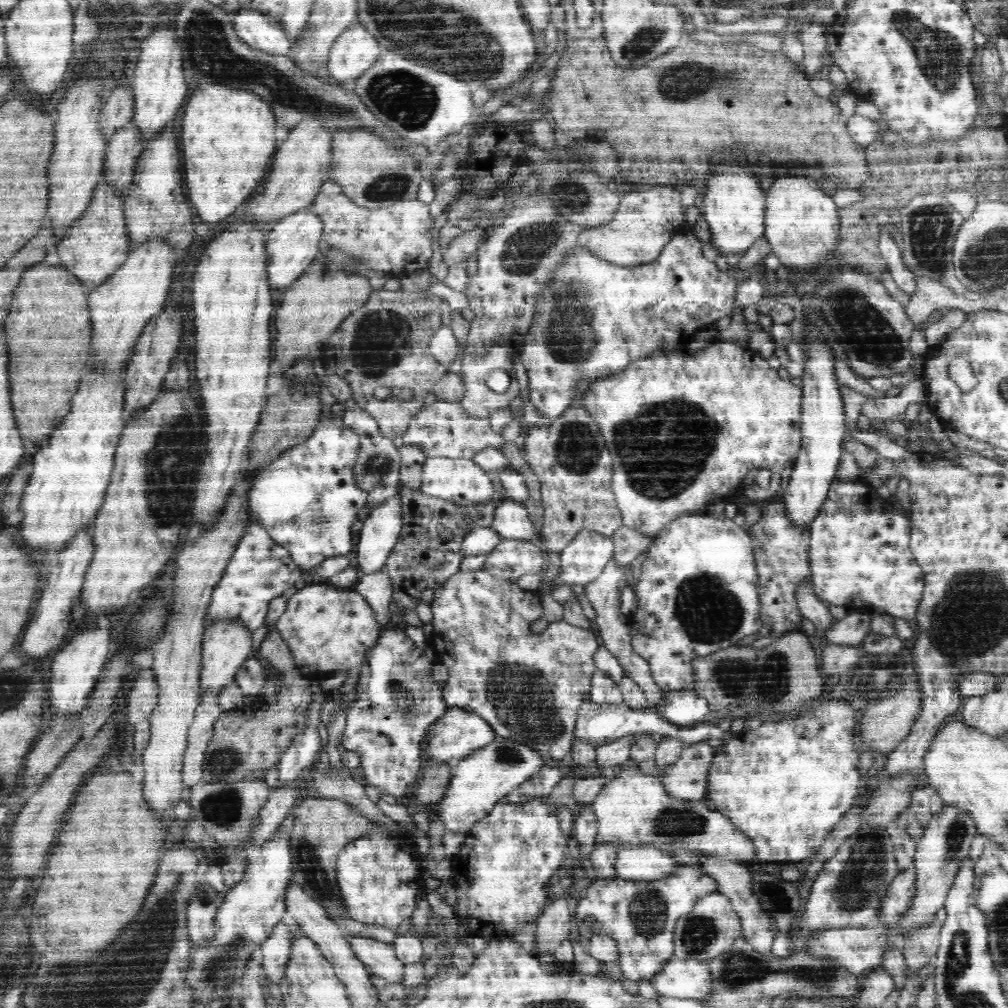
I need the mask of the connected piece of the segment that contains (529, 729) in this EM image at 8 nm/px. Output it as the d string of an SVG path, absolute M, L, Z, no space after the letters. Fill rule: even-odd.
M486 569L464 573L456 571L449 580L444 582L444 585L434 589L433 594L434 599L429 604L432 609L431 624L433 626L433 633L428 638L428 645L436 652L437 662L446 666L449 672L449 677L445 680L445 684L441 688L443 690L444 702L449 707L464 708L464 706L472 706L472 710L480 710L480 714L484 714L484 719L492 726L496 726L497 716L502 724L506 724L512 730L512 736L514 738L520 738L520 742L524 742L524 738L528 738L525 742L526 745L530 745L532 749L536 749L548 763L557 764L559 760L562 760L571 751L571 746L575 738L575 726L579 706L583 702L590 701L591 698L591 678L598 670L593 660L594 654L599 650L600 646L598 644L598 638L587 627L572 625L572 623L567 623L564 619L548 623L543 632L535 634L530 629L530 624L542 618L543 611L538 592L522 590L522 588L519 588L517 582L511 582L511 580L505 578L497 578L496 574L488 573Z

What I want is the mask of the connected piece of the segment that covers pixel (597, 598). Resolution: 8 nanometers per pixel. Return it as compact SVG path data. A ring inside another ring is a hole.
M612 558L611 562L602 570L601 576L596 578L595 582L584 586L583 594L586 595L586 598L596 611L594 622L596 622L596 626L598 626L598 634L600 634L600 638L602 638L601 644L604 645L605 648L608 648L608 651L620 662L625 676L631 678L644 691L646 700L652 708L656 708L663 704L664 690L654 681L648 660L645 660L633 650L633 646L631 645L631 628L628 625L629 617L624 616L620 609L620 592L624 590L624 588L629 587L624 575L628 567L629 566L624 567L624 565L618 565L618 563L614 561L614 558Z

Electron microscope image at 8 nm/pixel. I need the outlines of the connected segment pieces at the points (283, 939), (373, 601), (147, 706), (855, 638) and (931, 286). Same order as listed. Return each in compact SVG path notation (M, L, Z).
M277 925L272 934L262 943L264 974L268 982L280 984L288 964L292 928Z
M384 572L362 574L353 588L372 607L379 624L385 625L392 616L390 604L393 602L393 585L388 575Z
M152 668L140 671L135 683L132 684L130 695L124 701L125 720L133 726L137 722L149 720L152 711L157 707L159 690Z
M850 610L849 615L836 620L830 628L822 632L822 644L848 645L857 647L870 632L870 612L864 610Z
M915 276L916 283L918 283L918 288L916 288L916 293L909 296L909 301L903 304L904 310L906 311L906 316L910 318L910 321L916 327L924 327L929 323L929 316L937 308L948 308L948 309L962 309L964 312L971 310L980 310L980 307L986 302L983 299L970 301L964 298L956 296L953 290L950 290L947 286L940 284L937 280L930 280L929 278L922 278L921 276Z

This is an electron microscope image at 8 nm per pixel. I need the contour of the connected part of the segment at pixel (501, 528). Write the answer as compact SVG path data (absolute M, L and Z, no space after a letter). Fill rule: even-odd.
M507 497L497 503L491 528L494 528L503 539L537 540L537 532L530 522L530 516L524 504Z

